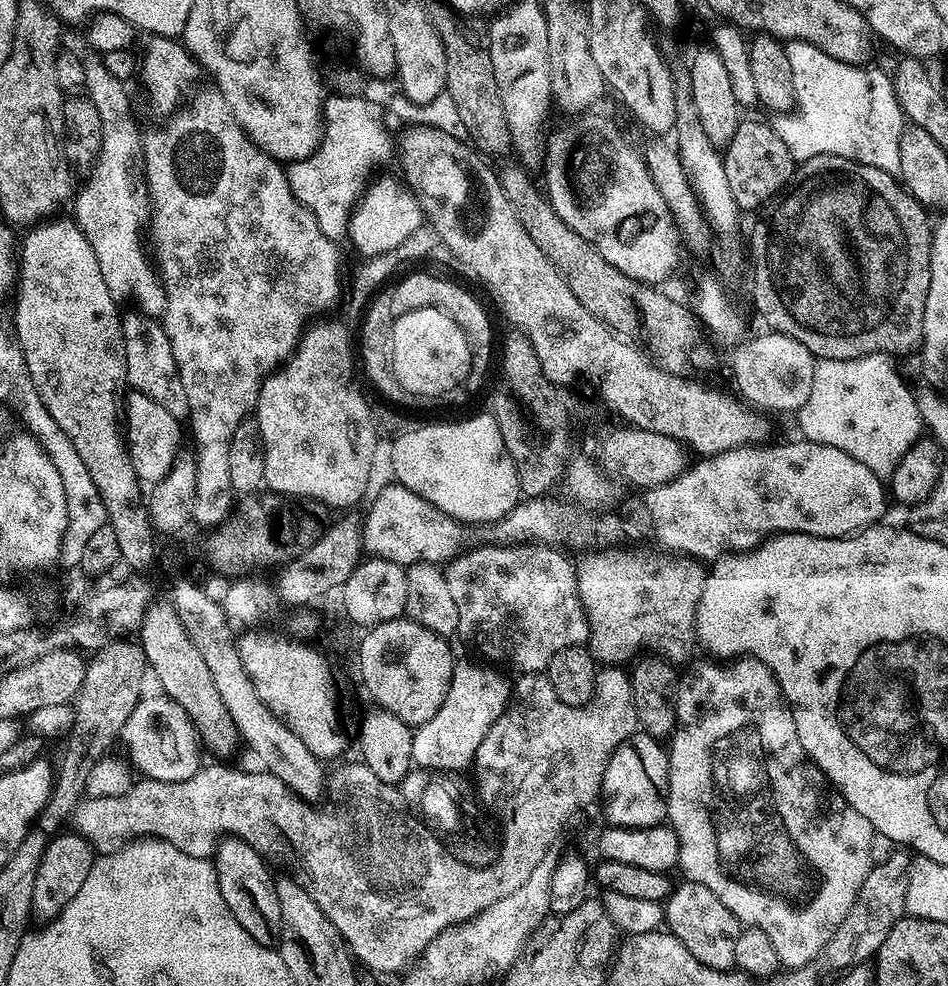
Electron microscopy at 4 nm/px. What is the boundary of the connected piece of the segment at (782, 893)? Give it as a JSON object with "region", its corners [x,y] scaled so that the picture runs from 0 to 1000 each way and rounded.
{"region":[[[784,664],[780,667],[769,668],[767,671],[756,671],[751,667],[743,667],[747,669],[735,668],[733,671],[727,672],[720,678],[719,685],[716,687],[713,695],[713,739],[707,747],[707,754],[704,756],[705,764],[705,830],[704,835],[713,843],[715,850],[715,858],[717,859],[717,875],[716,883],[722,883],[720,886],[725,891],[732,895],[741,895],[741,899],[753,903],[753,907],[757,907],[757,911],[762,911],[762,915],[766,918],[766,923],[770,923],[770,927],[774,927],[781,932],[782,938],[790,941],[799,941],[805,943],[812,955],[816,955],[816,963],[821,963],[821,972],[824,979],[828,983],[836,984],[848,981],[851,978],[858,977],[861,974],[860,970],[864,971],[868,967],[869,960],[876,955],[878,949],[884,943],[884,939],[888,939],[888,935],[892,931],[892,927],[897,927],[897,919],[901,919],[901,911],[905,911],[905,903],[909,903],[909,895],[914,895],[916,884],[921,878],[921,873],[918,870],[918,850],[922,841],[918,838],[918,834],[914,834],[914,830],[909,830],[909,826],[905,826],[905,822],[901,822],[901,817],[897,817],[897,813],[892,813],[892,809],[886,803],[882,802],[869,788],[869,782],[862,775],[853,771],[850,764],[846,761],[846,753],[842,753],[842,736],[838,736],[838,728],[835,727],[835,719],[831,717],[827,703],[823,701],[822,692],[814,687],[814,681],[810,678],[803,669],[796,669],[794,665]]]}

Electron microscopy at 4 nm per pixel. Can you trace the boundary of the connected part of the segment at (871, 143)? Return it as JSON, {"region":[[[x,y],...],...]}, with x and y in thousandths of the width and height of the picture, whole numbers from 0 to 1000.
{"region":[[[838,41],[830,46],[831,58],[833,59],[833,75],[835,76],[835,94],[840,96],[838,112],[822,115],[813,123],[813,129],[819,134],[821,140],[825,144],[829,144],[829,152],[835,157],[836,163],[847,164],[858,162],[861,158],[887,158],[893,162],[900,162],[903,166],[912,166],[914,168],[922,168],[931,174],[942,176],[948,175],[949,172],[949,135],[956,129],[956,123],[949,113],[949,109],[945,103],[945,96],[941,91],[941,78],[935,72],[928,69],[916,69],[917,67],[908,67],[905,65],[893,65],[884,59],[876,59],[876,55],[871,55],[867,51],[863,51],[857,45],[851,45],[849,41]]]}

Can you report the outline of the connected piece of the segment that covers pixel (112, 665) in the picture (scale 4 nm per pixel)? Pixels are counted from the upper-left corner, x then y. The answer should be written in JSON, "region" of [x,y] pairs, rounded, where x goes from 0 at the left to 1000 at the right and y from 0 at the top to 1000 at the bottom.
{"region":[[[131,647],[119,649],[92,670],[89,695],[78,711],[80,730],[76,733],[76,741],[70,753],[72,760],[63,777],[61,773],[58,796],[40,829],[41,843],[52,850],[60,847],[69,839],[66,836],[79,829],[80,818],[90,810],[91,789],[95,789],[95,781],[99,781],[101,774],[115,766],[118,754],[127,751],[127,741],[133,736],[137,724],[141,724],[141,716],[146,716],[153,701],[152,660],[147,652],[135,651]]]}

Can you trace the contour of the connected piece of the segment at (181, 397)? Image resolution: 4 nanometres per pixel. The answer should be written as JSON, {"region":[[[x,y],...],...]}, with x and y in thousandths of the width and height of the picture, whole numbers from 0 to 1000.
{"region":[[[141,314],[130,317],[127,330],[133,351],[134,392],[164,406],[188,427],[197,427],[199,420],[196,396],[192,392],[192,383],[184,367],[184,355],[179,351],[179,343],[175,343],[172,328],[164,320],[155,320],[149,314]]]}

